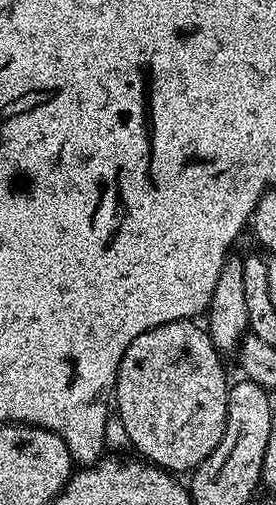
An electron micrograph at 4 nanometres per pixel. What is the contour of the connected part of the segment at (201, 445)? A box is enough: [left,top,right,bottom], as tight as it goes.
[115,320,230,472]

